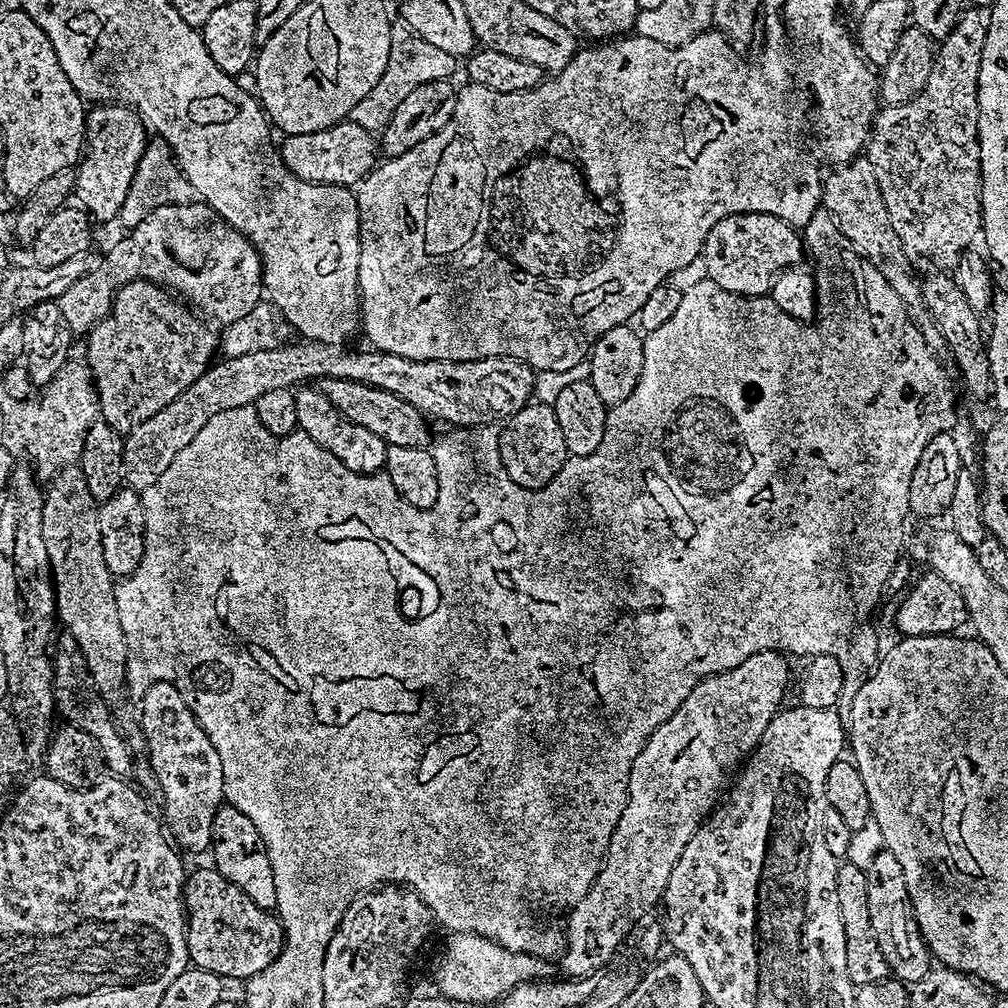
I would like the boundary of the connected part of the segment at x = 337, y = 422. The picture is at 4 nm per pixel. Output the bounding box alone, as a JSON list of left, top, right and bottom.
[297,390,390,476]

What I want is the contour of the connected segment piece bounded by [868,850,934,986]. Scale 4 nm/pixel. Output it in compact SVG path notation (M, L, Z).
M884 850L877 857L870 871L870 922L874 925L874 938L878 938L878 947L882 950L882 958L886 958L889 973L905 986L915 986L927 978L929 972L934 968L934 957L928 950L928 943L924 935L920 933L920 927L914 914L914 906L910 898L910 890L906 886L906 873L902 871L902 865L894 854Z

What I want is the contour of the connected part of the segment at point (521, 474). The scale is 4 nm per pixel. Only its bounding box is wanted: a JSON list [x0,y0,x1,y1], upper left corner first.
[501,402,570,488]

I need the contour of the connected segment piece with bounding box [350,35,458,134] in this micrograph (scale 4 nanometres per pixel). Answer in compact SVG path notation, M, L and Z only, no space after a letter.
M413 35L412 41L404 48L404 57L395 65L394 71L387 77L386 83L377 88L367 100L360 103L352 112L351 123L362 126L370 133L380 134L380 131L391 129L392 121L396 119L396 112L406 103L413 92L422 86L439 80L451 81L456 72L457 57L446 54L446 50L440 50L438 46L432 46L420 36Z

